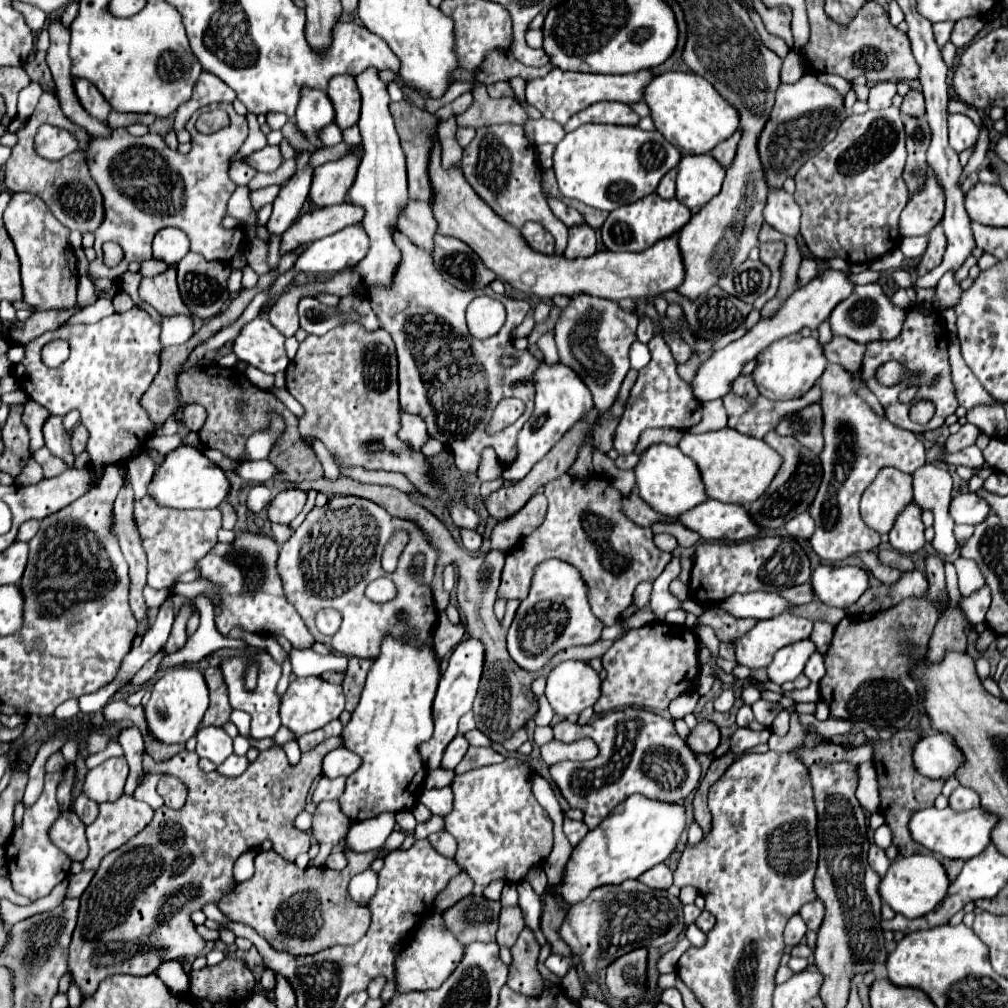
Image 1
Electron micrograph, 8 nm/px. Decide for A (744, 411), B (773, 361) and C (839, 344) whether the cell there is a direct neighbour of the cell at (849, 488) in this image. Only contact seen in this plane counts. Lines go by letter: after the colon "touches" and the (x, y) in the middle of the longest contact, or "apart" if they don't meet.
A: touches (820, 391)
B: touches (822, 374)
C: touches (842, 366)

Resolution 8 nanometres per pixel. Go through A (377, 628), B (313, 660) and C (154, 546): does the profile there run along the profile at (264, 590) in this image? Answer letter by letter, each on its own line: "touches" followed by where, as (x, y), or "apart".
A: touches (288, 601)
B: touches (302, 649)
C: touches (205, 554)

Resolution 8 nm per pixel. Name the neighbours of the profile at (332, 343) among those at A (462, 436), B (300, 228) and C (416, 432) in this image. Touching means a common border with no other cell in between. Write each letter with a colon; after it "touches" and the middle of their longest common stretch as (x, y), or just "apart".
A: touches (397, 364)
B: apart
C: touches (400, 439)

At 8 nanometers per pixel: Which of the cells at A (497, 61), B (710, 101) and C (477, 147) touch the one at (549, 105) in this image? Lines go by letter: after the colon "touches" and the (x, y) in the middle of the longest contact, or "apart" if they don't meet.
A: touches (539, 77)
B: touches (646, 88)
C: apart

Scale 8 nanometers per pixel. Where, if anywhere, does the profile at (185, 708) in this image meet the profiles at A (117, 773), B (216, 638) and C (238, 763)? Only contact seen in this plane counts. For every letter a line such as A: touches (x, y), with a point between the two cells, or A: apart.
A: apart
B: touches (179, 665)
C: apart

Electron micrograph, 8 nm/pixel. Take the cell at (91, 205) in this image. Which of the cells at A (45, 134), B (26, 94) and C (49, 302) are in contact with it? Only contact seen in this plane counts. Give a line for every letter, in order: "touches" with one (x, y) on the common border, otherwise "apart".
A: touches (59, 128)
B: touches (35, 106)
C: touches (45, 205)

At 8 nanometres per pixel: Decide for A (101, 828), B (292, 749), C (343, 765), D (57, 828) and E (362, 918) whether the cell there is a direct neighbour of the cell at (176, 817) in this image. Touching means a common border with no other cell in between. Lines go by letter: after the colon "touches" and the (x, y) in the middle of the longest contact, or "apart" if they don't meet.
A: touches (126, 841)
B: touches (288, 759)
C: touches (327, 754)
D: apart
E: touches (282, 856)

